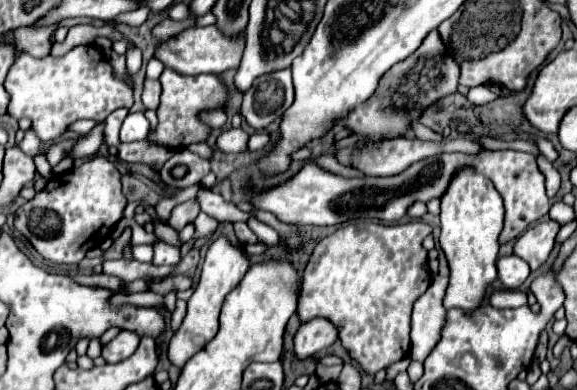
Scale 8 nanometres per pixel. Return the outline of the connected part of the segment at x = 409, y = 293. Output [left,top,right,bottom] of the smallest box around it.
[297,220,433,374]

